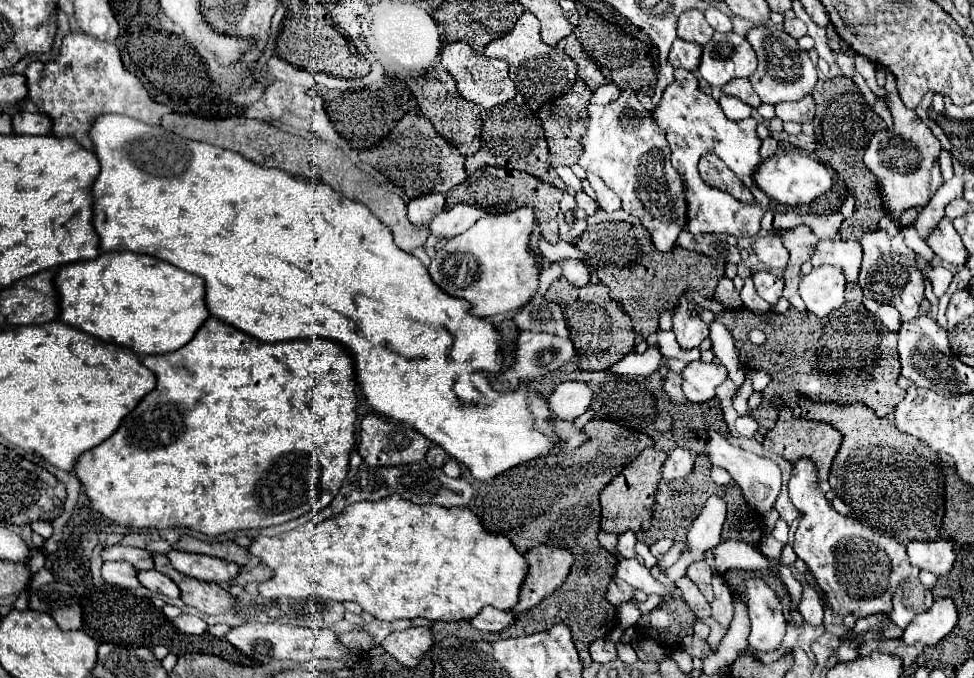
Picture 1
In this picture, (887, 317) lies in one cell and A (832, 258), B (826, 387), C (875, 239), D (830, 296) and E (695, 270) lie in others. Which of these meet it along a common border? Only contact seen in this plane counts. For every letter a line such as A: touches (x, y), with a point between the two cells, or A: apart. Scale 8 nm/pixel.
A: apart
B: touches (877, 317)
C: touches (887, 303)
D: apart
E: apart

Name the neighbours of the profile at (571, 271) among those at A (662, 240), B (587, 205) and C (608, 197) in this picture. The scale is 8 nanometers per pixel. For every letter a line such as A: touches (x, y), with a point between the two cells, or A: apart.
A: apart
B: apart
C: apart

